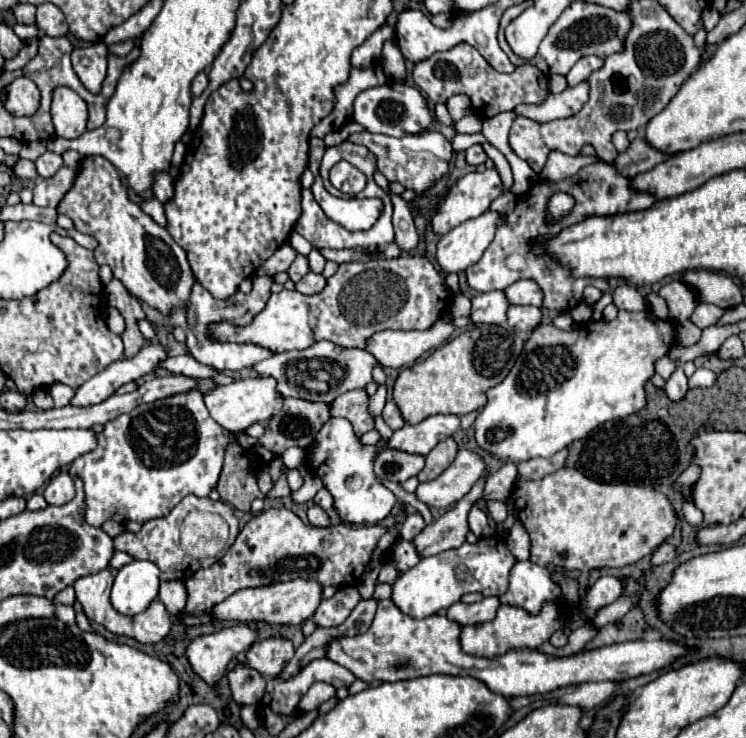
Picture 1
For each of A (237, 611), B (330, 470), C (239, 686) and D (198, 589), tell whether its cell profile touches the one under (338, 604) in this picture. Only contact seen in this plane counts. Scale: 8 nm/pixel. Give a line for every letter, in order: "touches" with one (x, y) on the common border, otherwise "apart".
A: touches (317, 608)
B: apart
C: apart
D: touches (346, 585)

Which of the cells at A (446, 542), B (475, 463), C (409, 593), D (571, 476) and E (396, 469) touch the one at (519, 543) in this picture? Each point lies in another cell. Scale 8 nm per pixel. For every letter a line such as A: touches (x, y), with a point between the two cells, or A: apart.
A: apart
B: apart
C: touches (509, 548)
D: touches (528, 536)
E: apart

